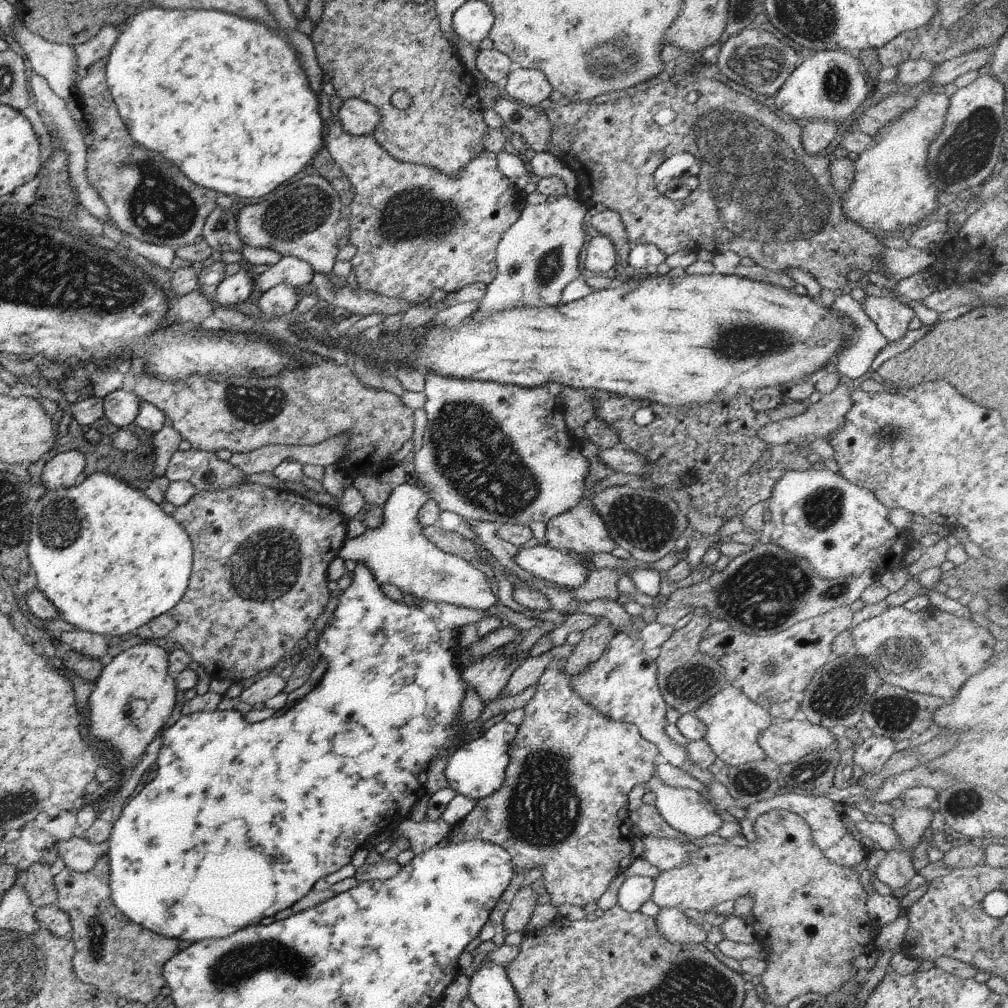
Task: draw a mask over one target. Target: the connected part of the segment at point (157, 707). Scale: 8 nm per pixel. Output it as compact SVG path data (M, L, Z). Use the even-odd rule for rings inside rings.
M154 642L136 645L110 659L105 664L98 680L94 682L94 691L91 692L87 703L87 707L90 708L89 733L104 744L112 746L113 752L118 754L117 762L120 766L120 774L134 768L142 760L142 756L152 740L158 735L162 736L162 732L168 728L164 724L174 710L177 692L177 684L167 670L168 654L169 652Z

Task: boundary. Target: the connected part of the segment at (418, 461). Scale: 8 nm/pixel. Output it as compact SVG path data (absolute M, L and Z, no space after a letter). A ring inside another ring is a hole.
M430 371L429 373L424 373L425 375L425 395L427 398L426 404L423 406L423 408L426 410L427 417L428 417L428 425L426 426L425 433L423 436L424 444L422 444L422 449L420 452L416 454L414 457L414 476L416 475L416 478L418 480L424 479L424 482L428 484L428 486L432 486L432 492L429 494L430 497L432 497L441 508L442 511L450 511L455 512L456 514L459 514L460 516L463 516L465 519L474 519L474 520L488 520L488 522L500 522L500 524L503 525L528 525L529 522L532 522L533 520L536 520L536 522L545 522L547 523L550 519L554 519L558 515L561 515L562 513L567 513L571 508L574 508L578 503L581 502L583 499L582 496L585 496L589 494L587 492L587 486L586 486L586 479L589 473L590 468L590 461L586 459L585 456L582 455L582 453L578 450L576 450L576 447L581 447L580 445L574 445L572 444L572 438L570 438L570 435L568 435L568 429L566 426L565 421L565 412L562 410L562 406L560 405L560 401L557 398L553 398L553 385L544 383L543 385L540 385L539 387L523 387L520 385L512 386L512 384L498 384L498 382L480 382L480 380L472 380L472 379L465 379L464 377L455 377L455 376L444 376L440 373L433 373Z

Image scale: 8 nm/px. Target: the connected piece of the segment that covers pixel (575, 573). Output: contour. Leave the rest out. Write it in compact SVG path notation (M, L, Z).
M548 545L519 547L514 562L532 576L574 588L585 582L591 569L583 557L563 553Z

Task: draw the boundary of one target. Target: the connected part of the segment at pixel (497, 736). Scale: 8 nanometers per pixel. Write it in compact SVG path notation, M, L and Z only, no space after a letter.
M506 721L494 724L485 734L461 744L452 754L446 766L446 778L450 788L457 794L474 797L476 800L490 796L505 781L505 772L511 759L513 739L517 737L518 727Z

